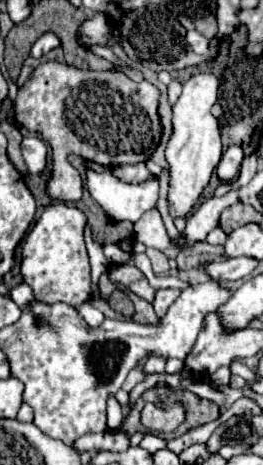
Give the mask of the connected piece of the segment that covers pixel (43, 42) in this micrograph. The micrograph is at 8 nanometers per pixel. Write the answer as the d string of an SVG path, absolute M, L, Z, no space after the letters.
M45 33L45 35L41 35L41 37L35 41L35 45L33 45L33 49L31 49L31 57L43 57L45 53L49 53L49 51L55 49L55 47L59 47L57 35L55 35L55 33Z

